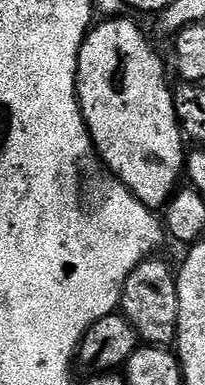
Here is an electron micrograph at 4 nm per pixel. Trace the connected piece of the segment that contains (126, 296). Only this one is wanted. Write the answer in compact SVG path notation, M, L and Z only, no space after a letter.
M145 257L126 277L119 310L137 333L139 342L154 347L168 347L176 342L178 329L178 289L176 275L160 257Z

